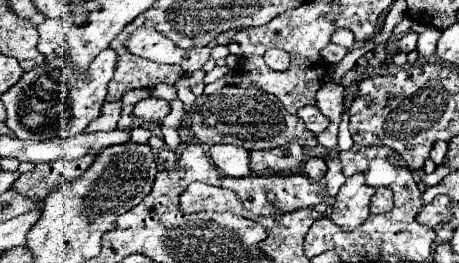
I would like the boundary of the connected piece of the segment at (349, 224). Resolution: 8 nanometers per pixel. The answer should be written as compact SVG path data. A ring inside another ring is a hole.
M353 174L341 186L335 204L331 206L331 220L341 230L359 228L369 216L369 200L375 194L375 188L367 186L363 174Z

